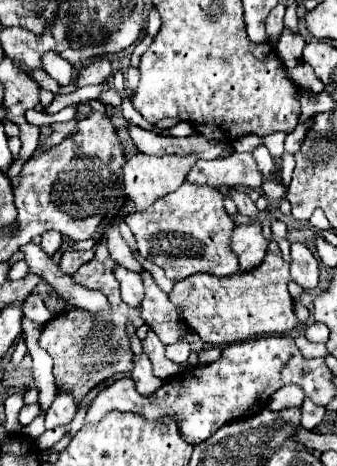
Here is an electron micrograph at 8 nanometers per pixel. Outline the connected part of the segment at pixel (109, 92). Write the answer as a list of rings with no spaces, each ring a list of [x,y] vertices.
[[[105,81],[105,89],[101,91],[101,95],[97,97],[97,101],[101,101],[103,105],[111,105],[111,107],[119,107],[121,105],[121,97],[119,93]]]

